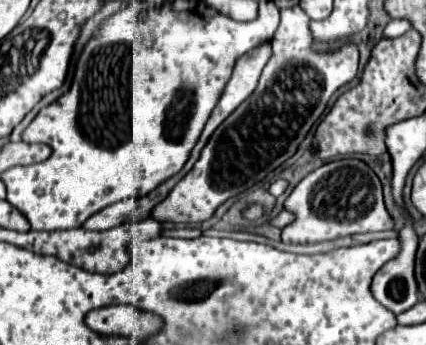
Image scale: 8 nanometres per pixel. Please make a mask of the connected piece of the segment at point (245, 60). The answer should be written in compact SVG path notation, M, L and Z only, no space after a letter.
M266 42L266 44L258 44L258 48L252 48L242 58L238 58L236 66L234 66L234 72L232 72L232 78L226 84L220 102L212 110L212 114L210 114L210 118L208 118L208 122L206 122L206 126L204 126L204 130L202 130L202 134L200 134L194 150L190 154L188 164L184 166L184 170L176 178L182 178L192 168L192 164L200 156L202 146L210 138L210 134L222 124L222 120L226 120L226 116L230 112L234 112L234 108L238 108L238 104L242 104L242 100L246 100L250 96L250 92L254 92L254 88L258 84L258 78L260 78L260 72L266 66L270 54L272 54L270 42Z

